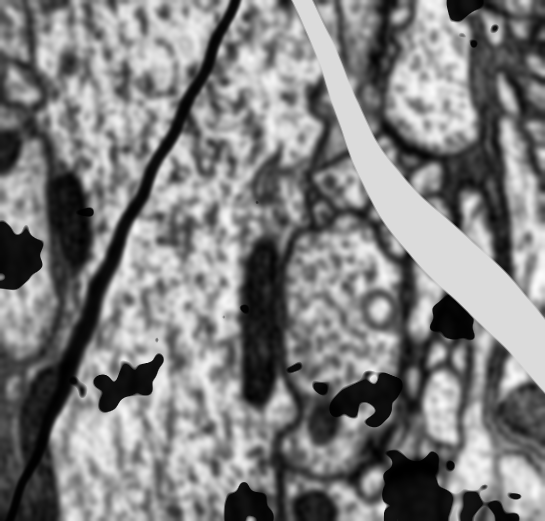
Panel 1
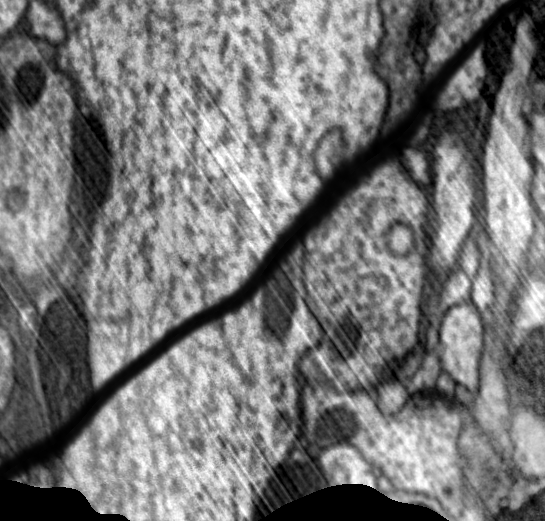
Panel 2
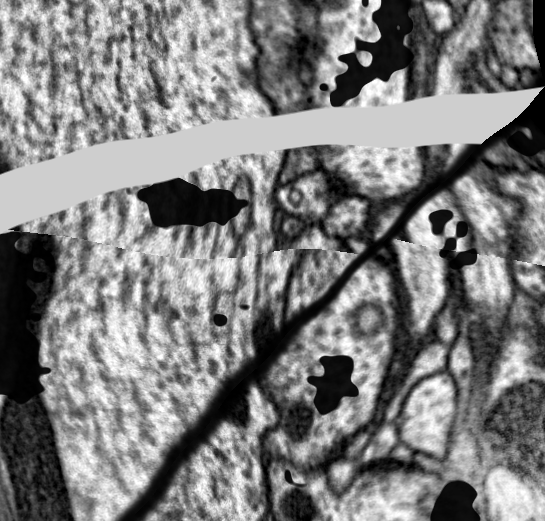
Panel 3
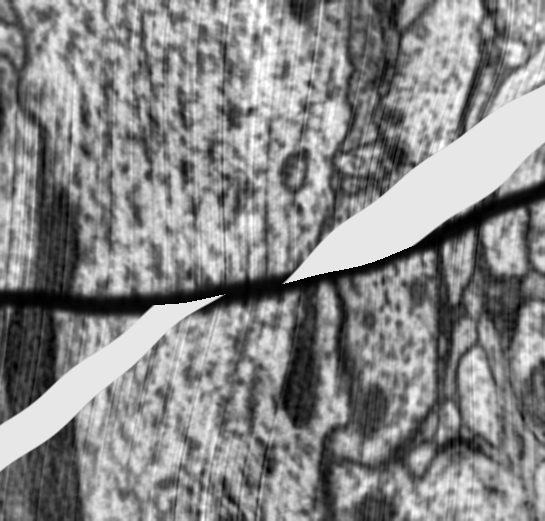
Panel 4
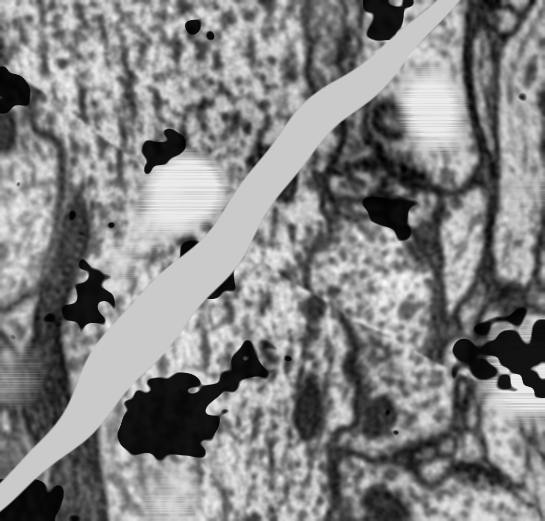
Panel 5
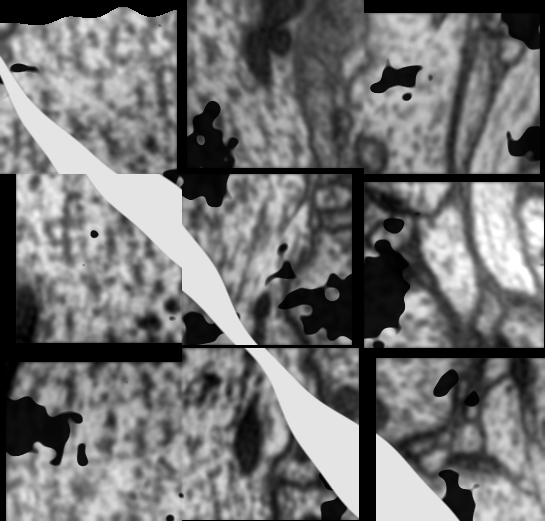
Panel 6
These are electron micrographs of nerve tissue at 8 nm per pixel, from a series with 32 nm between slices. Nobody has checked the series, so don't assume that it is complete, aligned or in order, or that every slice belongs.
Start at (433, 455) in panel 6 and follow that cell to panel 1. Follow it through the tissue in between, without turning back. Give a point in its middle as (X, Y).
(372, 479)

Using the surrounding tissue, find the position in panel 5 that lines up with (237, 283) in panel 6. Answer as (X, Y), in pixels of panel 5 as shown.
(267, 230)

